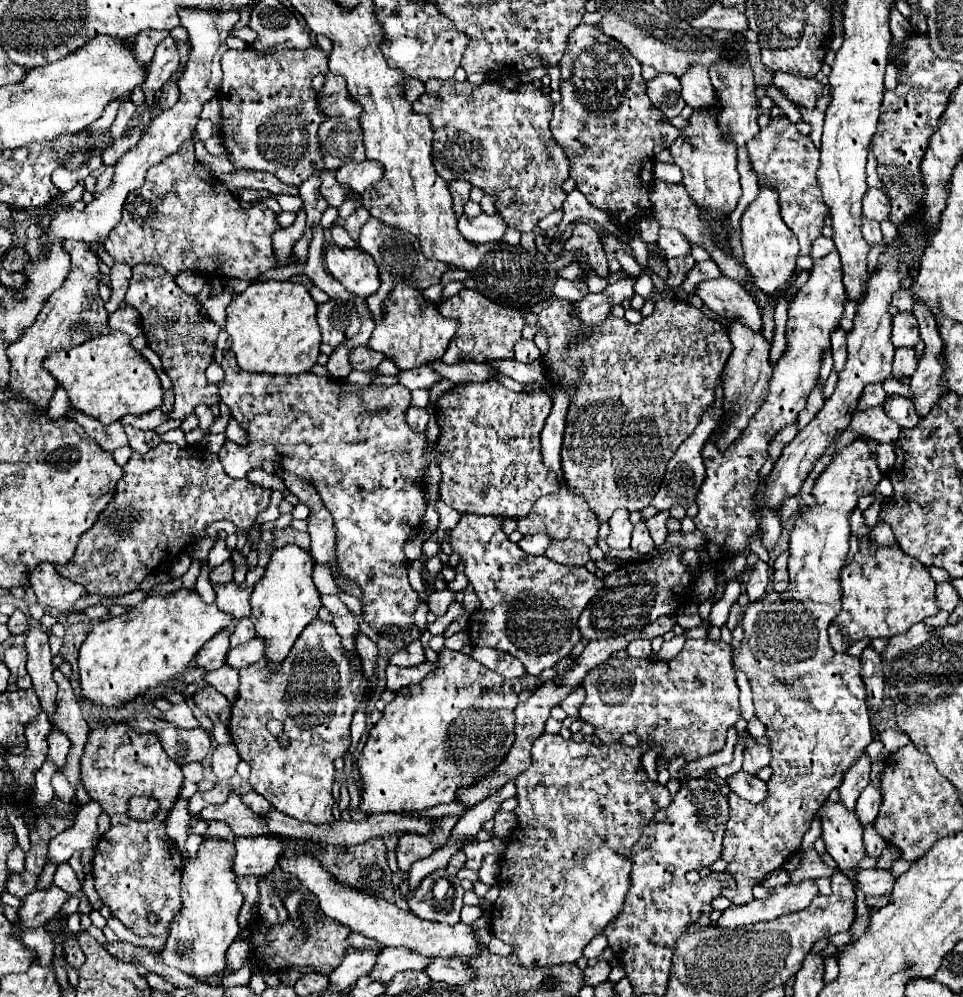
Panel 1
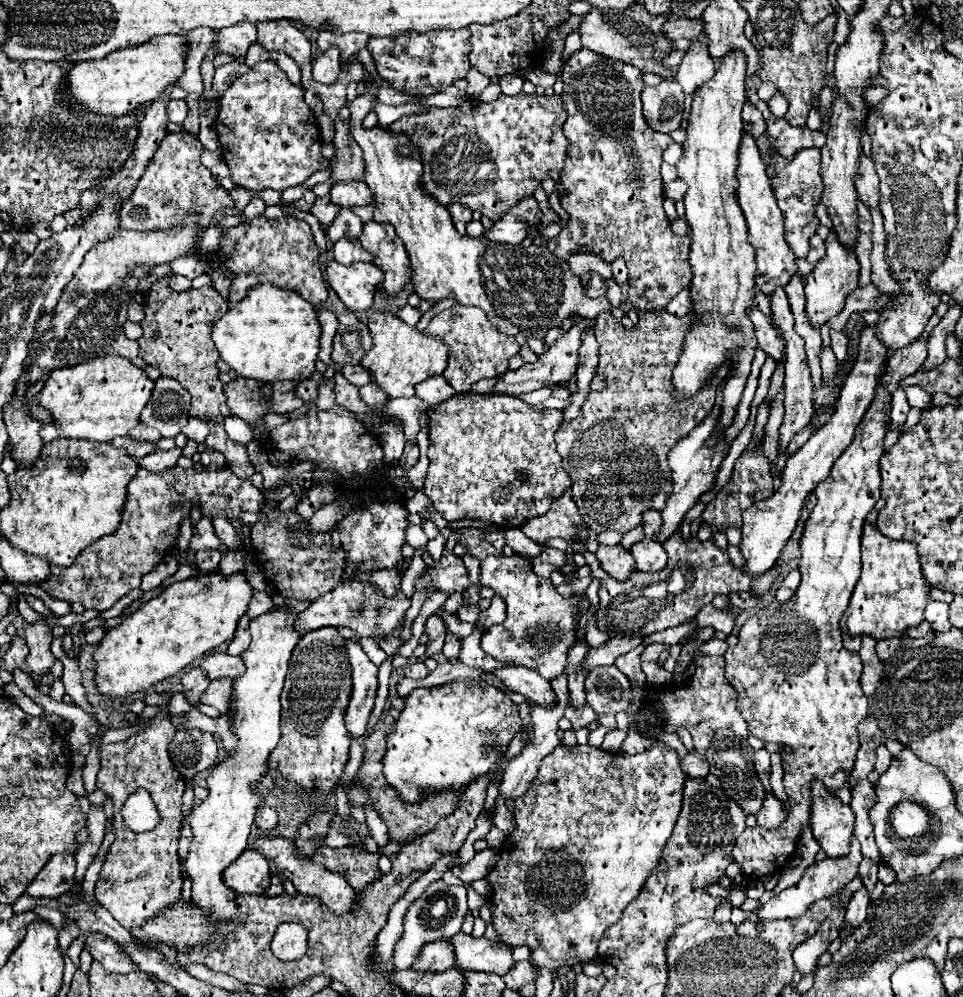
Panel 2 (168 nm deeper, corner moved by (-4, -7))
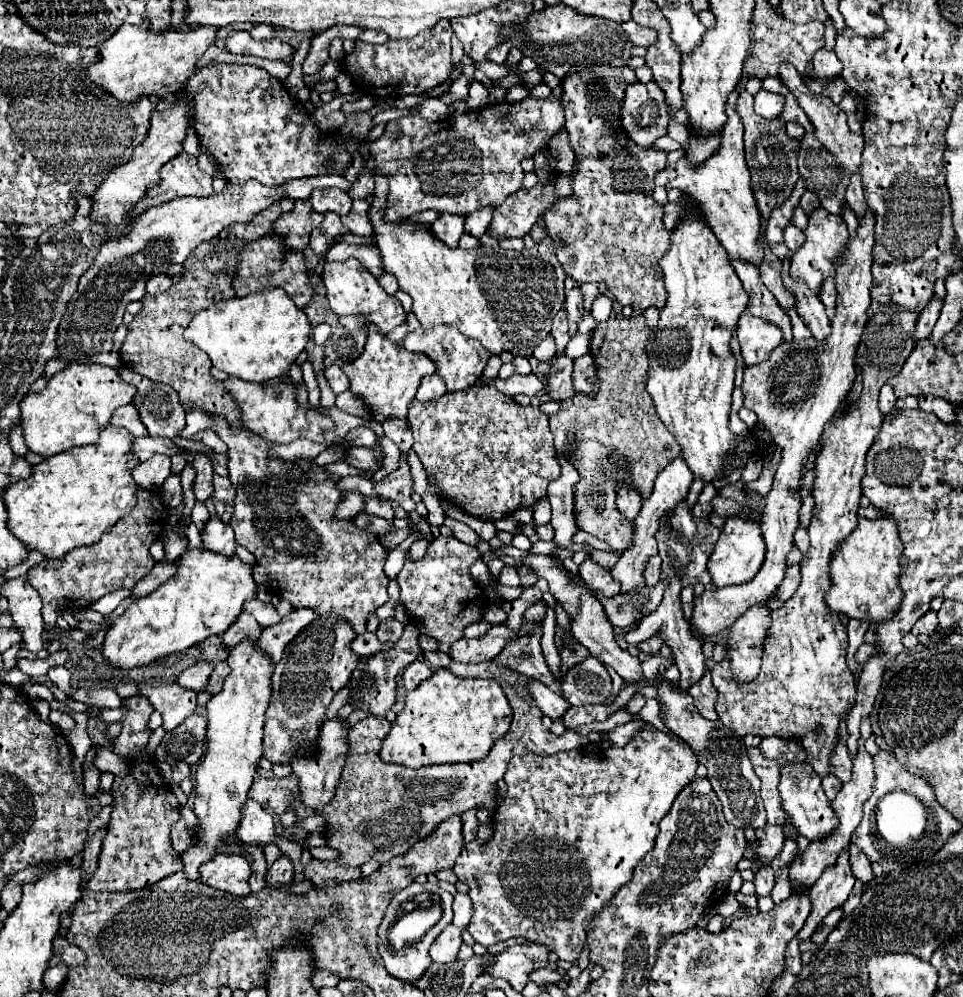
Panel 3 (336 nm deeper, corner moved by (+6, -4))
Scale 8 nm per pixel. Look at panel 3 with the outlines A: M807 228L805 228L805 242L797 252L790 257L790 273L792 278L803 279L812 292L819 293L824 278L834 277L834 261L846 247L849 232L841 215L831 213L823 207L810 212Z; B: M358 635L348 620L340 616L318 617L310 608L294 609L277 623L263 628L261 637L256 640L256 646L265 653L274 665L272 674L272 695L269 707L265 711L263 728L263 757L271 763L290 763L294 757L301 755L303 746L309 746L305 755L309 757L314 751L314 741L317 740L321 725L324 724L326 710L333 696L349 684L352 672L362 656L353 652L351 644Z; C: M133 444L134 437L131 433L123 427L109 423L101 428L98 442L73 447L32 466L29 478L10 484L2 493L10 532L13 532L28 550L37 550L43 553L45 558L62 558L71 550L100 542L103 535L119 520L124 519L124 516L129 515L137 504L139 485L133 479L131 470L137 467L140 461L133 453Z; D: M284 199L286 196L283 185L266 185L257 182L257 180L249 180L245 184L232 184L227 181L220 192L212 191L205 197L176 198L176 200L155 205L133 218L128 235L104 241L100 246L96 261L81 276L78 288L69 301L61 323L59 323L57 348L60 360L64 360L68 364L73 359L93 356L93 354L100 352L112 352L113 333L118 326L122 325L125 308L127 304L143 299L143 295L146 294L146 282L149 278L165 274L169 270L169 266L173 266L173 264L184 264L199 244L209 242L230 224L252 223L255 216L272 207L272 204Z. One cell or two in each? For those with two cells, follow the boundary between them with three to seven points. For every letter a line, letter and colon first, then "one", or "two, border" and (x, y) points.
A: one
B: two, border (317, 617), (303, 627), (288, 642), (275, 665)
C: one
D: one

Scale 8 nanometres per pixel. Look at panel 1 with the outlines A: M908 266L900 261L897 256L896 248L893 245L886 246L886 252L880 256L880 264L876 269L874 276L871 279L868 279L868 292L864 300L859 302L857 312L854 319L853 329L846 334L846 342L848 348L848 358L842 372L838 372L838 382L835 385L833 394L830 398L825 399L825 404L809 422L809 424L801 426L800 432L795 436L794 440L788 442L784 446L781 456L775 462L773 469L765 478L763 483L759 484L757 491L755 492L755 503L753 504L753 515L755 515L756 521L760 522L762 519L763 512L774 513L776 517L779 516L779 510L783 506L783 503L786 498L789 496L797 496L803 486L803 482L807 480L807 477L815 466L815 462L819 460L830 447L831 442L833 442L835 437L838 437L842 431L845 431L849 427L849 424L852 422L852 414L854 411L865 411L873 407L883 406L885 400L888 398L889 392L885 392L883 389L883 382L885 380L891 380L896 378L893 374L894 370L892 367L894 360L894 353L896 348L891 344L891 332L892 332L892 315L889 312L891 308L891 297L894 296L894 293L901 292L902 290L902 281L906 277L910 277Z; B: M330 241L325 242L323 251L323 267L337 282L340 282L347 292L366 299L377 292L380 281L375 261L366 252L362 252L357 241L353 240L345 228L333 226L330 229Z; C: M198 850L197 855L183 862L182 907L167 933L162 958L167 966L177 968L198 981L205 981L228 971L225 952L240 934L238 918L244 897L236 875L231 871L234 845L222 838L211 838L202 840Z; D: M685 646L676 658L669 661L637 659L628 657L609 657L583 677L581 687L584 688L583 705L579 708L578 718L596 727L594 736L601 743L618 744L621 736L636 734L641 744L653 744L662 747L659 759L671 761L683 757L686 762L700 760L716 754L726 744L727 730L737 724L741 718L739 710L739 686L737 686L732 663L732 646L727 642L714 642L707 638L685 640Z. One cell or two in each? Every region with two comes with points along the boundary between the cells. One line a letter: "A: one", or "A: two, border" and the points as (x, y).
A: two, border (881, 383), (869, 383), (863, 389), (859, 396), (856, 410)
B: two, border (329, 241), (336, 243), (340, 247), (357, 247)
C: one
D: one

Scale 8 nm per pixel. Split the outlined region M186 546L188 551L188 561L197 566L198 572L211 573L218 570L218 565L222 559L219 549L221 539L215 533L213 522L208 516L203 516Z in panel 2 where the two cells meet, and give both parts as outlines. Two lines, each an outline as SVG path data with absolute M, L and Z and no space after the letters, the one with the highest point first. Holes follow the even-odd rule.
M203 516L198 523L196 523L196 529L190 539L190 543L186 546L188 551L188 561L195 563L196 552L204 549L219 549L221 545L221 539L215 533L213 528L213 522L208 516Z
M204 549L196 552L195 565L198 572L211 573L218 570L218 565L222 559L222 553L217 549Z

